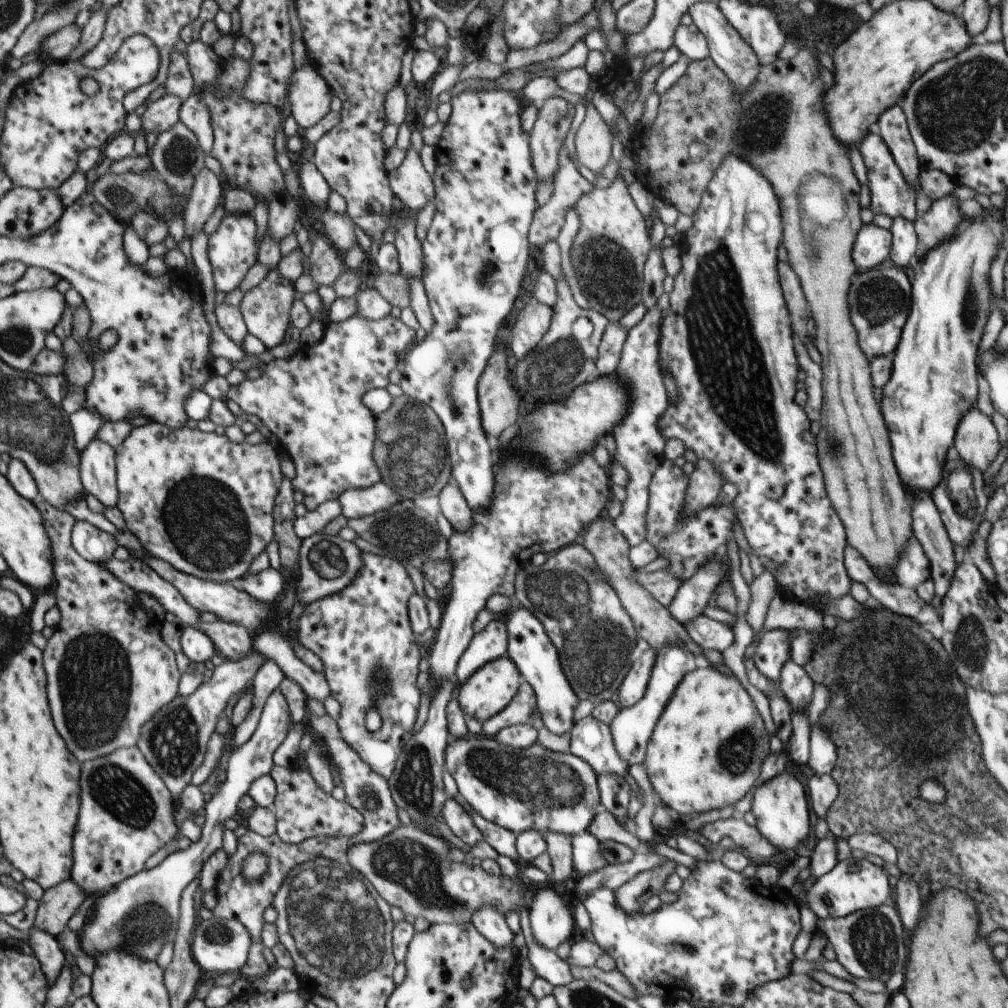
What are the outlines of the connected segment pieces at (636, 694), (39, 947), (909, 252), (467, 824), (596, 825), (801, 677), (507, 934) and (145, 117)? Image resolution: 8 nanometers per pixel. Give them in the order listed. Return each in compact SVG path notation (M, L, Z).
M648 649L640 653L640 658L633 662L629 673L619 688L619 707L630 708L633 704L639 703L645 695L652 669L657 657L656 649Z
M31 928L30 943L34 956L39 957L43 963L44 972L47 973L49 986L53 987L59 976L62 975L66 962L65 952L58 945L57 938L50 933Z
M898 217L893 220L890 232L893 243L890 263L898 266L910 266L910 260L918 256L918 239L914 223L911 220Z
M449 798L441 810L442 821L466 844L474 847L483 840L482 831L475 825L467 810L454 798Z
M603 808L601 813L592 819L587 831L600 842L620 842L620 844L629 846L633 851L638 848L641 842L638 837L624 828L606 808Z
M790 658L782 667L777 685L782 689L785 699L791 704L792 711L807 713L814 684L815 682L808 676L804 667Z
M484 905L472 915L471 923L497 947L511 945L514 934L504 915L492 905Z
M170 93L150 103L146 112L141 116L143 122L141 131L160 134L172 128L179 121L182 103L182 99Z

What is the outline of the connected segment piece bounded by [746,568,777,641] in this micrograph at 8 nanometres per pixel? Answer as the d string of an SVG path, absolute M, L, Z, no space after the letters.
M765 568L763 574L756 577L749 586L751 588L751 604L746 614L746 620L753 629L753 641L755 637L759 637L770 603L777 593L776 583L774 575Z

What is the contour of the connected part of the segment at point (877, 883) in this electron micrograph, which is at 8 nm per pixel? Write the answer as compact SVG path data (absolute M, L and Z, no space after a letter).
M854 856L838 861L830 872L818 877L807 891L806 900L812 912L820 919L845 917L856 911L893 903L890 897L890 880L884 869L868 859L856 859Z

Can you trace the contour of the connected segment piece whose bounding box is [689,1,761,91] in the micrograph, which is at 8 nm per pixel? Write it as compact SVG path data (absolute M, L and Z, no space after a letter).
M698 1L689 8L689 14L693 23L706 37L709 46L709 57L718 65L720 70L731 80L735 91L745 91L759 75L757 54L750 48L749 44L738 34L738 31L728 22L724 13L719 9L717 3L710 1Z

